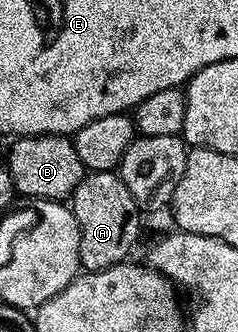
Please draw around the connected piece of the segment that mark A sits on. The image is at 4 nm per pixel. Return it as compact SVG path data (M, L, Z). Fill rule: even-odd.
M87 172L68 198L80 227L80 266L85 272L95 273L113 265L121 265L134 249L138 232L142 229L140 206L132 199L132 191L124 187L117 172Z

